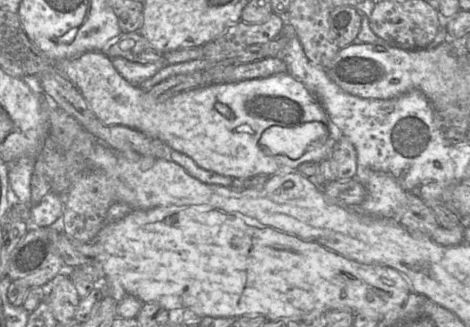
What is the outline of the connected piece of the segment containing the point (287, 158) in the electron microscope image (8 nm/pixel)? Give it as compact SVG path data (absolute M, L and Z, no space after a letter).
M90 51L69 60L60 60L56 69L81 92L103 124L138 130L187 155L199 167L231 178L251 178L259 174L271 176L280 170L297 170L304 162L320 163L330 158L333 146L342 135L318 100L287 72L186 90L153 107L144 108L142 96L145 91L125 80L102 51Z

